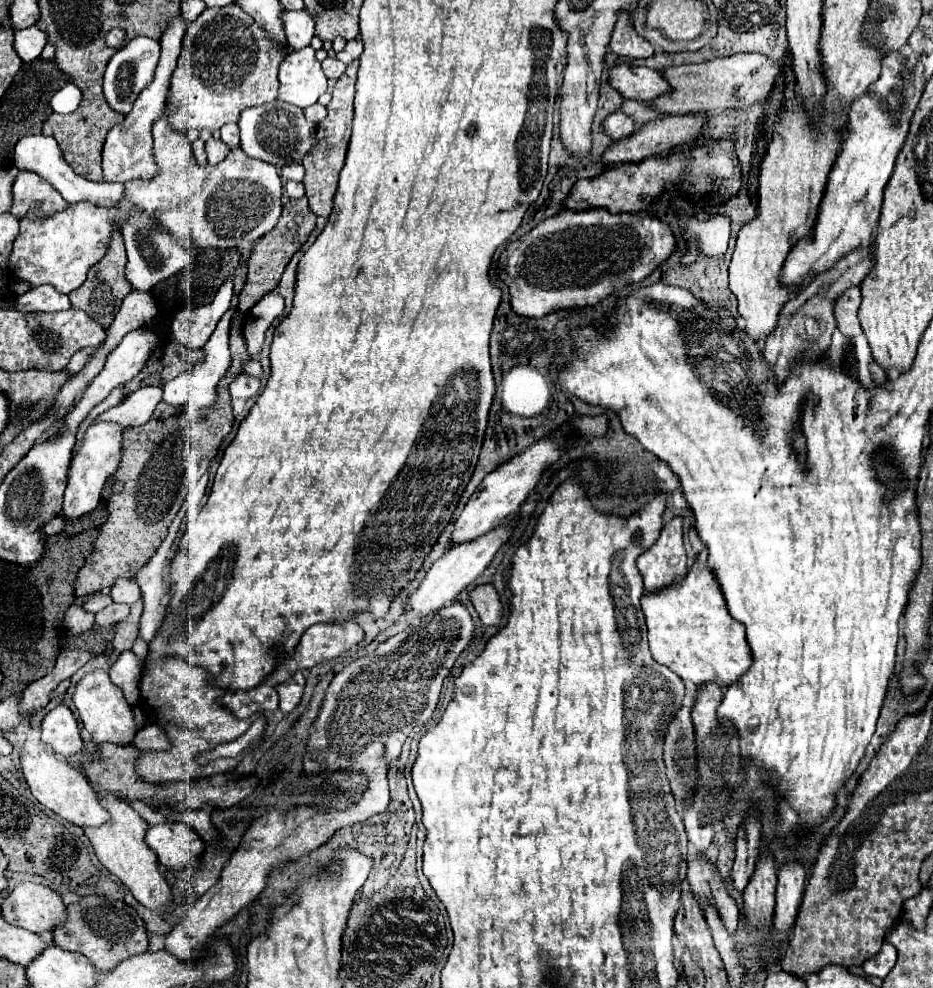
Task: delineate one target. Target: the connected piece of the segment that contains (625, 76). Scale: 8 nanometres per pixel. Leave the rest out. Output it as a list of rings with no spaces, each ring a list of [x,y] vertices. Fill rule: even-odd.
[[[616,62],[612,68],[608,68],[606,82],[610,88],[620,92],[622,98],[630,100],[650,100],[670,90],[656,70],[630,66],[626,62]]]

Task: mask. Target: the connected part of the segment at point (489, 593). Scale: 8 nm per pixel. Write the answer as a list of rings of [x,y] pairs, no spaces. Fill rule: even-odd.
[[[480,584],[470,592],[470,600],[486,626],[498,626],[502,618],[502,604],[492,584]]]

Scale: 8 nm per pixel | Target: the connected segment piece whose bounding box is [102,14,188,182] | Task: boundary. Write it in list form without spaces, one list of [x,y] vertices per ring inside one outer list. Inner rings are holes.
[[[182,14],[170,18],[162,38],[160,38],[162,54],[160,54],[160,62],[156,66],[156,74],[154,74],[152,84],[148,88],[144,88],[142,94],[136,98],[136,102],[134,102],[132,110],[126,114],[124,122],[116,124],[108,132],[106,142],[104,142],[104,150],[102,150],[102,170],[104,170],[106,182],[128,182],[134,178],[150,180],[158,174],[158,164],[156,164],[152,153],[152,126],[164,114],[166,98],[168,98],[168,90],[170,90],[170,78],[172,78],[172,72],[176,70],[176,60],[180,56],[182,38],[184,38],[186,28],[188,28],[188,22],[184,20]]]

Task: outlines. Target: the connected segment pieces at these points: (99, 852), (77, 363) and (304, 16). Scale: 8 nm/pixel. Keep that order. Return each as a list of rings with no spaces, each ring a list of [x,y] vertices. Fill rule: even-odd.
[[[94,788],[98,794],[100,804],[110,812],[110,820],[102,826],[86,826],[84,834],[88,836],[88,840],[94,846],[94,852],[98,856],[98,860],[102,862],[102,866],[106,870],[110,870],[112,874],[116,874],[124,886],[132,892],[132,896],[144,904],[150,910],[156,912],[166,912],[170,908],[170,888],[164,880],[164,876],[160,874],[160,866],[158,860],[154,856],[154,852],[146,846],[144,842],[144,834],[148,830],[148,822],[144,818],[140,818],[140,814],[136,810],[132,810],[132,806],[114,796],[114,794],[102,794],[98,792],[98,788]]]
[[[90,348],[90,350],[76,352],[76,354],[72,356],[70,364],[64,368],[64,372],[68,372],[68,374],[74,374],[74,372],[78,372],[78,368],[82,368],[82,364],[86,364],[86,356],[90,356],[90,352],[94,352],[94,350]]]
[[[282,10],[282,24],[284,24],[288,46],[294,52],[310,46],[310,40],[314,38],[314,20],[308,12],[304,12],[304,10]]]

